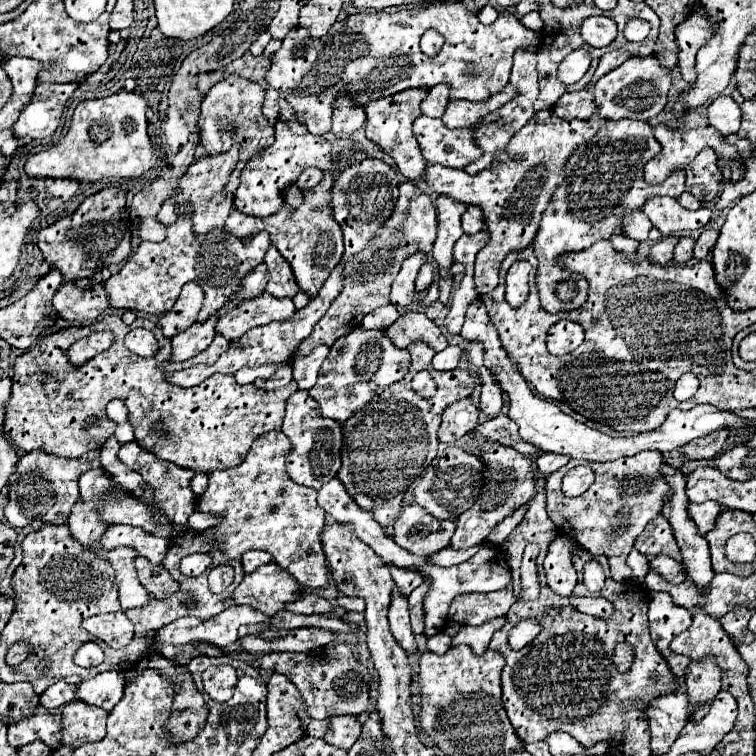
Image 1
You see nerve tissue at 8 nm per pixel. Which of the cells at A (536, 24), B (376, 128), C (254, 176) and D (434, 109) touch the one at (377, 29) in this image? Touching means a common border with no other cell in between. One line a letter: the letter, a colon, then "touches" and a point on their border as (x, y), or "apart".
A: touches (526, 27)
B: touches (395, 92)
C: touches (302, 124)
D: touches (443, 83)

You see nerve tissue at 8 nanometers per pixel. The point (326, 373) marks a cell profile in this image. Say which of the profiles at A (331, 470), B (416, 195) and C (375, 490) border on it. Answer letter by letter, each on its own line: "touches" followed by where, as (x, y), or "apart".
A: touches (319, 410)
B: touches (344, 335)
C: touches (373, 396)

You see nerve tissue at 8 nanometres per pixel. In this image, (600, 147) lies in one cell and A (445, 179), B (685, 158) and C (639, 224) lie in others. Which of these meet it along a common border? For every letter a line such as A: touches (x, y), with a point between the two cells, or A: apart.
A: touches (558, 185)
B: touches (676, 169)
C: touches (625, 217)

